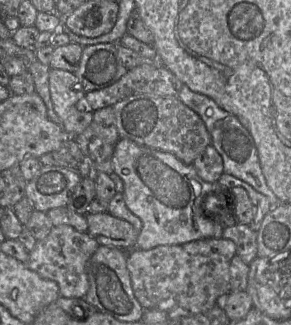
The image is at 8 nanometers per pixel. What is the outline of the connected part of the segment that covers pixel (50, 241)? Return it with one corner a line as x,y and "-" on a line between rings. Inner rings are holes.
66,224
53,226
49,234
38,240
29,252
26,265
40,277
55,281
62,297
84,298
89,290
86,265
98,246
87,232
79,232

